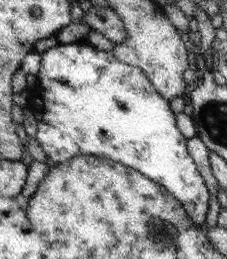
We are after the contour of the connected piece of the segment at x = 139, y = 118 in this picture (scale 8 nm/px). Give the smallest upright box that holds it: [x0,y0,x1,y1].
[30,42,209,226]

